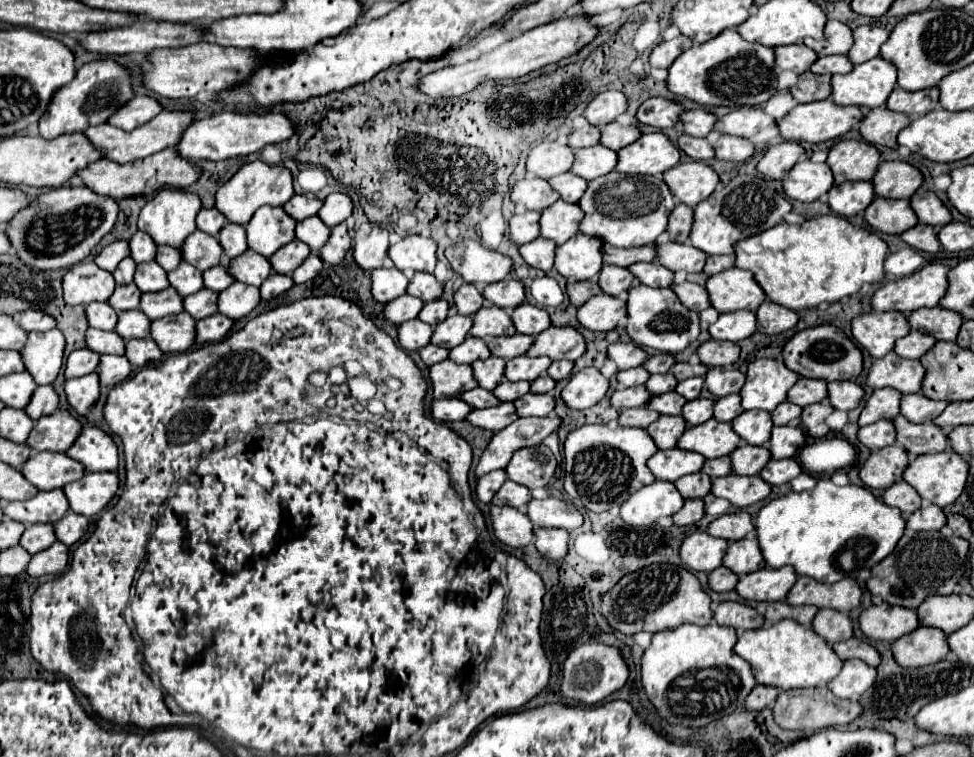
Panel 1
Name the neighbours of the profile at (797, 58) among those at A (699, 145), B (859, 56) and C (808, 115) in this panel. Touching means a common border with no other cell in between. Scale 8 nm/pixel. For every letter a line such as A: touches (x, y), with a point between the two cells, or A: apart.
A: apart
B: apart
C: apart

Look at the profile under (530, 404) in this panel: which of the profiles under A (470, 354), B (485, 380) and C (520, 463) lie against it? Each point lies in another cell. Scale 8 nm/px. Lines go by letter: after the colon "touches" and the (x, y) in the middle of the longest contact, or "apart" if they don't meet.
A: apart
B: apart
C: apart

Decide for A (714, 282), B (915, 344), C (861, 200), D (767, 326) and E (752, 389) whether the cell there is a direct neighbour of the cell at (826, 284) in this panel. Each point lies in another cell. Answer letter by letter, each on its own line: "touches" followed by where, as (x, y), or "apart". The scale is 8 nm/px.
A: touches (755, 279)
B: apart
C: touches (839, 214)
D: touches (784, 306)
E: apart

